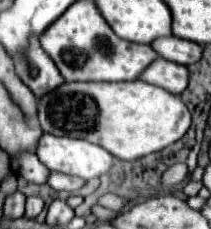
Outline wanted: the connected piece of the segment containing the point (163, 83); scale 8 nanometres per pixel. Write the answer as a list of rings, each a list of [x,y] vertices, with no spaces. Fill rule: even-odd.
[[[156,58],[142,74],[140,78],[148,84],[156,84],[160,88],[166,88],[172,94],[182,94],[188,86],[188,68],[176,62],[168,62],[164,58]]]

